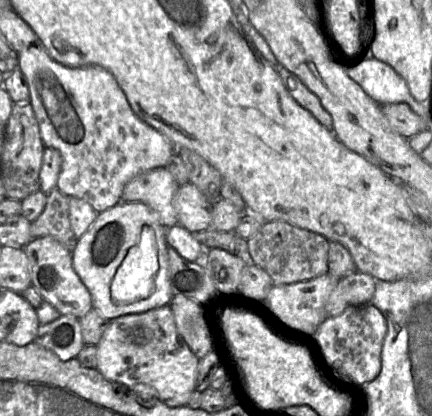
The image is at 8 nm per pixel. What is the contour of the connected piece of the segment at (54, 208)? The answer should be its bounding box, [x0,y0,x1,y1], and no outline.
[31,188,77,250]

